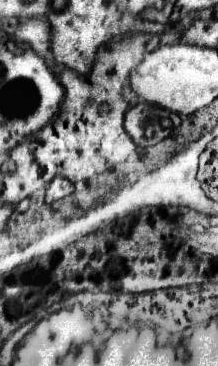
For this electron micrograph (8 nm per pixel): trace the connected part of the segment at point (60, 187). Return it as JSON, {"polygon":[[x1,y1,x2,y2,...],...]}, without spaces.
{"polygon":[[57,176,57,178,53,178,53,180,49,182,49,186,47,186,45,202,47,202,47,204,51,204,51,202,55,202,55,200,61,200,61,198,69,196,69,194,73,192,73,188,75,188,75,186,73,186,67,178]]}

